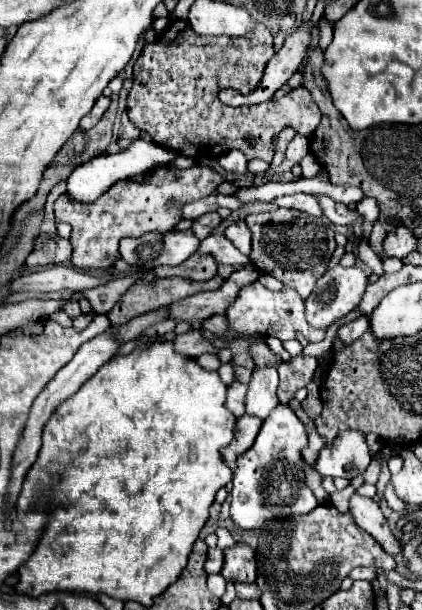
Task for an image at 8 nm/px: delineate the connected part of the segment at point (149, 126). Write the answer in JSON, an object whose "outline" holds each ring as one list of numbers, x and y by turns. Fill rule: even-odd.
{"outline":[[174,20,156,38,154,44,144,46,140,58,134,64,134,86,132,86,130,96,128,96,128,116,136,128,140,128,152,136,152,142,156,142,156,144,160,144,172,152,178,152,182,156,200,158,209,157,209,155,204,156,204,154,212,154,212,156,220,157,230,150,240,150,248,160,262,158,262,160,270,162,272,154,274,154,272,152,272,138,284,126,292,126,294,130,304,130,306,128,304,120,298,122,298,116,316,116,318,114,318,106,314,106,316,102,312,100,312,94,306,88,296,88,280,100,268,100,268,102,262,102,256,106,232,108,232,106,226,106,218,100,218,90,222,90,222,88,236,88,242,92,256,90,258,82,264,76,266,64,270,62,272,56,274,56,272,34,268,32,268,28,264,24,258,26,256,34,252,34,250,38,226,38,226,36,196,34,186,20],[220,48,226,50,228,64,218,62,216,54],[248,134,258,136,256,146,248,146,248,142,246,142]]}

